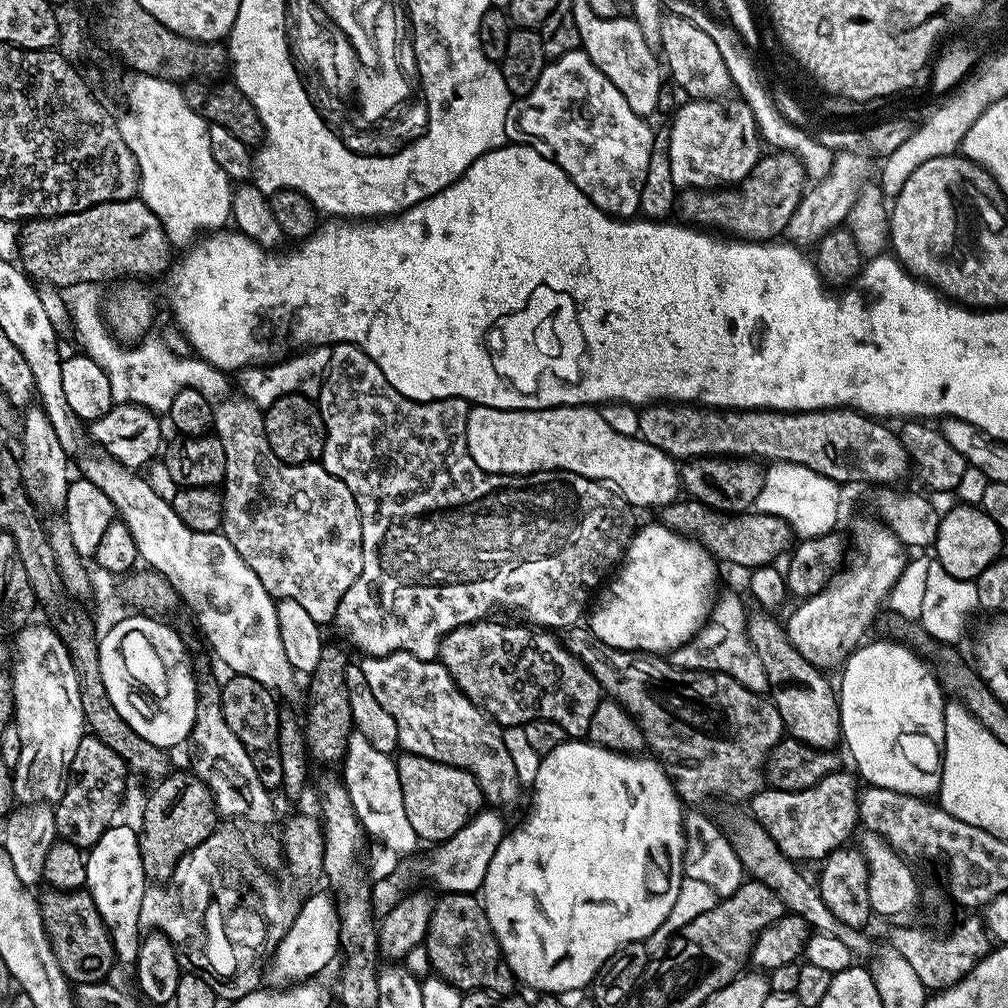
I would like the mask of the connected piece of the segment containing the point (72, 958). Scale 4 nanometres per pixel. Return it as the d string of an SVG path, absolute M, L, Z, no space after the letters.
M52 890L39 897L40 913L54 958L62 966L64 975L76 984L89 984L109 979L108 971L116 960L116 951L108 938L108 928L102 922L102 914L94 906L92 896L86 890Z

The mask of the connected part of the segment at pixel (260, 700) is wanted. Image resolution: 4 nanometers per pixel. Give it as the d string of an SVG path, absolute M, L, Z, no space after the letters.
M235 674L227 677L220 689L220 705L226 714L226 722L230 730L246 746L258 774L262 778L265 788L275 789L276 784L281 783L282 762L280 761L280 714L281 709L276 708L277 697L262 682L254 682L254 678L237 676Z

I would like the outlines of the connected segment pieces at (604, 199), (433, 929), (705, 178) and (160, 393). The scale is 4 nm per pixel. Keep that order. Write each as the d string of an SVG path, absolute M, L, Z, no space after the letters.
M577 50L545 63L532 89L513 99L504 135L511 143L528 144L538 150L538 154L562 166L570 182L574 182L574 186L578 186L578 190L582 190L582 194L586 194L586 198L590 198L590 202L608 216L632 218L640 211L642 186L646 186L646 170L650 166L654 128L648 123L645 117L630 110L618 86L614 86L614 82L610 82L610 78L606 78L594 62L590 62L588 55Z
M471 892L443 893L433 903L423 946L428 951L430 968L436 971L433 973L452 987L459 988L461 993L483 990L507 996L513 991L512 971L504 960L504 951L496 941L479 895Z
M707 98L686 102L673 113L672 124L667 131L670 170L676 186L706 188L719 185L716 184L718 182L736 184L747 179L762 156L755 127L738 116L730 117L719 101Z
M80 300L76 304L76 336L84 347L81 348L83 355L92 359L108 376L116 404L136 404L155 414L168 414L182 388L195 385L199 376L213 375L214 372L211 366L199 358L183 360L175 356L160 340L144 338L135 346L125 346L110 331L105 317L104 320L100 317L92 300Z

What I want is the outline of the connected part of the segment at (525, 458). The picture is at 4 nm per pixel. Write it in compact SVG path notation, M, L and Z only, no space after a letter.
M477 404L469 407L466 422L466 442L470 450L470 458L478 462L483 472L492 472L496 476L527 476L533 472L569 472L578 474L582 478L602 480L615 488L629 504L637 509L656 508L659 504L671 505L679 497L676 495L680 492L680 472L676 469L677 461L647 440L619 432L600 412L603 411L596 406L498 410Z

